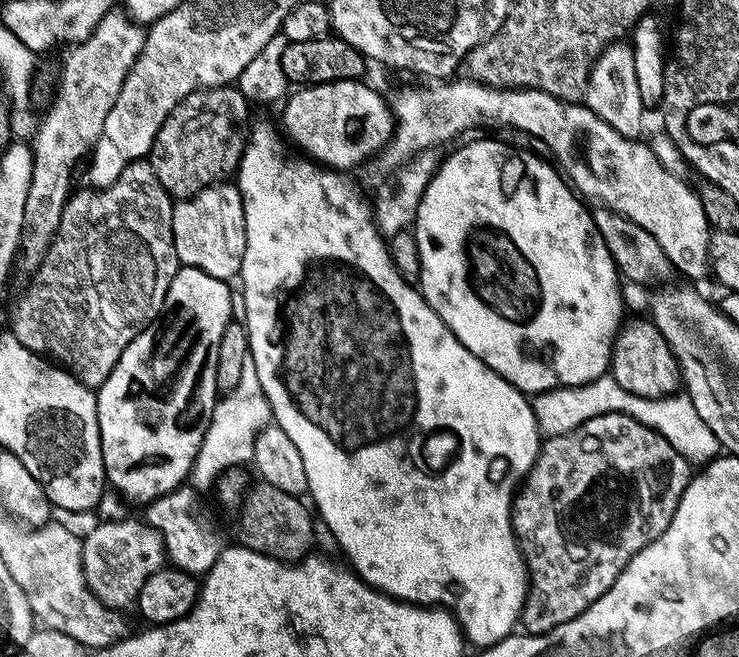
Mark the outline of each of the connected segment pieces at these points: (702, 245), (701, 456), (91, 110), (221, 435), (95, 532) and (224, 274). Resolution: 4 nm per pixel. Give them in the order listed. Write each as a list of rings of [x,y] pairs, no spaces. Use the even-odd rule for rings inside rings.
[[[448,78],[443,82],[425,84],[428,84],[425,88],[404,88],[396,97],[391,97],[394,121],[392,138],[378,156],[378,160],[385,164],[385,169],[391,170],[405,164],[415,152],[436,148],[443,140],[452,140],[482,123],[524,130],[527,134],[542,138],[550,146],[555,163],[581,197],[589,201],[596,200],[592,202],[630,218],[630,222],[638,222],[642,230],[650,230],[650,234],[658,238],[658,246],[664,252],[665,261],[669,265],[673,264],[682,275],[692,280],[700,280],[704,275],[709,275],[710,229],[697,189],[691,188],[687,179],[666,170],[652,153],[651,147],[645,141],[643,144],[643,139],[618,134],[618,130],[602,122],[602,118],[598,118],[598,114],[594,114],[594,110],[590,110],[583,102],[559,100],[533,88],[492,88],[489,84],[475,84],[473,80],[463,78]]]
[[[610,374],[580,384],[577,388],[551,388],[549,392],[537,392],[531,397],[530,403],[536,424],[540,427],[540,435],[544,438],[558,434],[570,434],[570,430],[578,430],[578,426],[582,426],[582,422],[590,422],[590,418],[621,412],[642,422],[642,426],[650,426],[650,430],[662,434],[662,438],[666,438],[666,442],[670,442],[670,446],[674,446],[674,450],[678,450],[678,454],[682,454],[682,458],[686,458],[688,463],[693,466],[703,466],[709,460],[716,459],[722,452],[718,438],[714,438],[714,430],[710,430],[710,426],[706,426],[704,419],[698,415],[698,410],[694,410],[694,402],[687,394],[673,394],[657,400],[642,398],[638,394],[630,394],[630,390],[622,390],[622,386],[618,386],[618,382]]]
[[[113,10],[107,12],[102,18],[102,22],[98,22],[98,26],[90,34],[90,38],[86,38],[82,43],[75,45],[71,49],[72,52],[64,60],[64,69],[60,72],[60,85],[56,88],[56,97],[52,100],[52,105],[48,108],[48,113],[44,116],[44,121],[36,128],[36,141],[31,141],[30,147],[32,149],[32,177],[30,178],[30,190],[26,194],[26,206],[24,207],[24,225],[22,226],[22,235],[20,235],[19,251],[26,259],[32,260],[31,262],[39,262],[44,259],[44,255],[48,253],[48,247],[52,244],[52,238],[56,235],[58,226],[60,225],[60,219],[62,218],[62,210],[64,204],[68,201],[70,193],[73,191],[74,185],[72,185],[72,171],[76,168],[76,163],[80,159],[87,157],[91,153],[92,149],[96,147],[98,138],[102,134],[102,126],[106,126],[106,114],[110,114],[110,106],[114,106],[114,101],[118,98],[118,93],[122,91],[122,82],[126,82],[126,74],[130,74],[130,70],[134,66],[134,62],[138,58],[138,54],[142,50],[144,45],[144,38],[146,32],[141,25],[137,24],[127,11]]]
[[[249,354],[242,365],[242,375],[234,390],[223,393],[217,399],[216,409],[212,411],[212,420],[208,423],[202,446],[192,462],[190,473],[191,487],[197,492],[207,493],[228,468],[239,468],[247,465],[252,458],[253,443],[257,434],[273,423],[272,407],[258,382],[258,370],[254,358]]]
[[[112,520],[94,527],[81,541],[83,546],[82,562],[83,576],[86,578],[88,589],[107,608],[124,610],[124,607],[131,607],[142,590],[142,585],[151,574],[162,568],[166,562],[167,552],[162,542],[162,536],[158,530],[154,530],[147,521],[141,520]]]
[[[232,182],[211,184],[193,196],[176,200],[172,206],[172,237],[177,261],[183,267],[197,268],[219,280],[235,281],[240,275],[242,258],[246,254],[246,218],[240,189]]]

